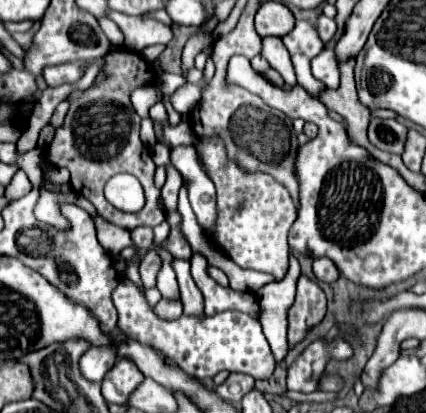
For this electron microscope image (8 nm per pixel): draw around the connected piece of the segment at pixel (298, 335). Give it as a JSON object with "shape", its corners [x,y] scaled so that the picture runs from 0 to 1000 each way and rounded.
{"shape":[[[704,666],[700,705],[685,743],[676,748],[676,845],[714,826],[718,806],[742,792],[765,763],[765,714],[742,680]]]}

